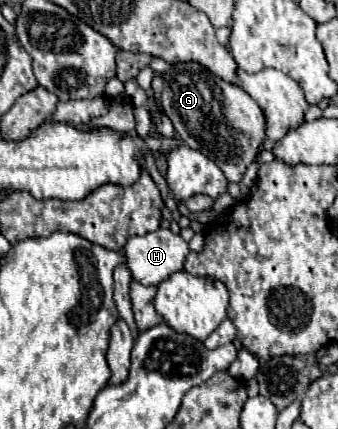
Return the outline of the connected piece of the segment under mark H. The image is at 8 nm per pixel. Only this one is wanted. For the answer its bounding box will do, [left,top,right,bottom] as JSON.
[124,227,190,287]

